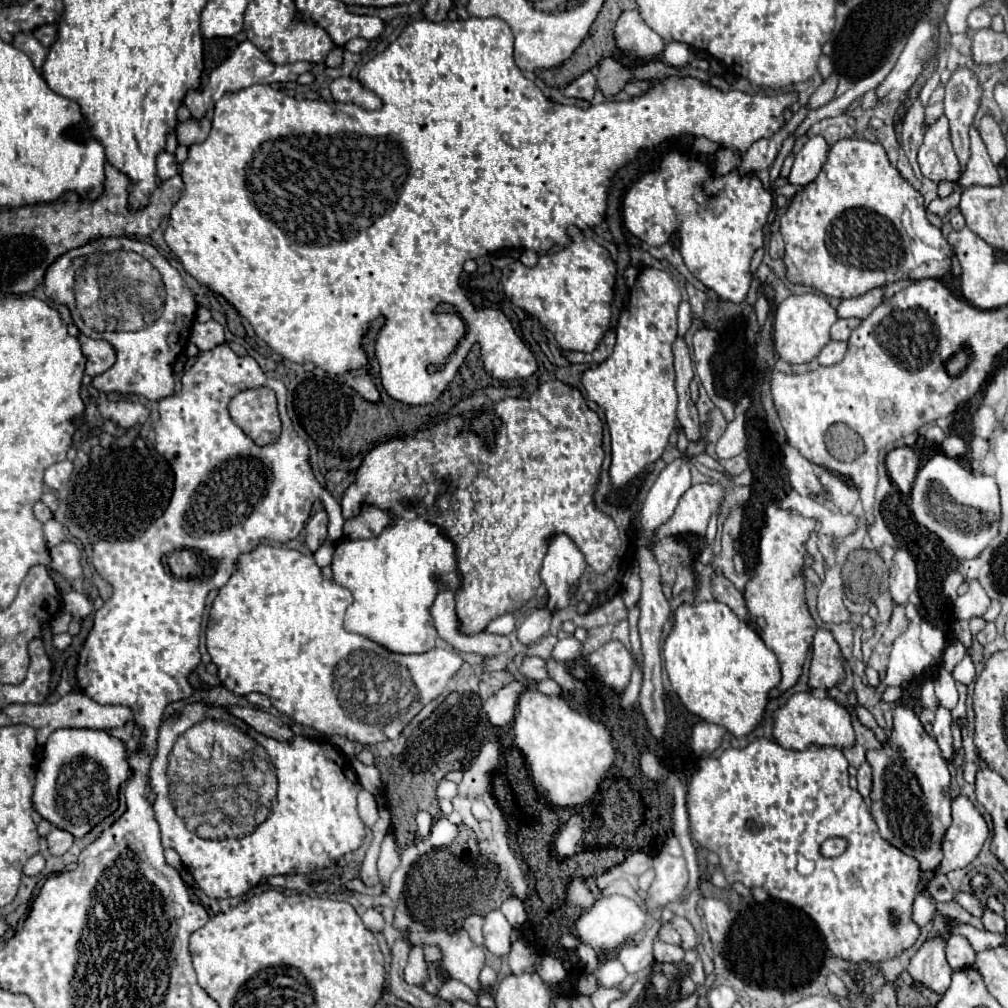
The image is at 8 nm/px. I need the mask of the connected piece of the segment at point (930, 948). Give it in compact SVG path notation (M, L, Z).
M945 936L925 942L911 958L907 972L913 976L913 980L919 980L933 992L943 994L949 988L953 972L945 960Z

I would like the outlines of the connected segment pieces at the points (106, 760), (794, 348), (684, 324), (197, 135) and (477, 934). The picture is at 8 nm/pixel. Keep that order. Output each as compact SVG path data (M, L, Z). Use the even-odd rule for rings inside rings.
M55 730L45 748L43 748L43 764L37 770L37 784L33 792L33 808L49 820L53 826L67 830L73 838L87 836L99 822L111 816L119 808L119 786L133 778L133 770L129 766L129 756L125 744L115 738L107 730Z
M819 294L789 296L775 308L773 340L781 360L789 364L805 364L817 358L817 354L831 342L831 326L837 322L837 310Z
M681 302L679 304L679 334L685 336L689 326L691 326L691 306L689 302Z
M207 116L203 118L191 118L187 122L179 122L175 132L177 132L177 138L181 144L185 146L191 146L191 144L197 144L197 142L203 142L207 138L211 130L211 120Z
M469 916L463 924L463 928L469 932L471 940L477 944L483 944L483 934L481 934L481 926L483 926L485 918L483 916Z

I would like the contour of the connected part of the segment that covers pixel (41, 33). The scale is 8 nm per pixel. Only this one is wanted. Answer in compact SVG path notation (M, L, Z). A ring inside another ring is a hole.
M47 24L47 26L37 28L37 30L33 32L33 36L35 36L45 48L49 48L49 46L57 40L57 28L55 28L53 24Z

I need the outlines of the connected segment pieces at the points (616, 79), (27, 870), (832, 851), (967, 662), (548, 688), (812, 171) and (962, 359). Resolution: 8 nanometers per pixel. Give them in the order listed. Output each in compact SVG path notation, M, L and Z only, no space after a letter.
M603 58L599 62L599 74L597 74L597 86L601 88L601 92L605 94L605 98L615 96L619 90L623 90L623 86L627 84L627 80L631 80L633 74L631 70L619 60L619 58Z
M35 854L35 856L31 856L31 858L27 860L27 864L25 864L25 868L23 868L23 874L25 874L25 876L37 876L37 874L41 874L43 868L45 868L43 856L41 856L41 854Z
M831 838L821 846L821 852L823 856L839 856L845 852L845 848L847 848L847 842L843 838Z
M969 654L953 668L951 676L953 676L957 682L961 682L961 684L971 684L971 682L973 682L973 678L975 678L975 666L973 666Z
M541 680L539 684L537 684L537 688L543 692L543 694L547 694L547 696L563 696L563 690L559 688L559 684L555 682L555 680Z
M813 136L807 144L795 154L795 162L789 174L789 182L795 186L805 186L813 182L827 160L827 142L821 136Z
M959 352L957 356L953 356L953 358L949 360L947 372L949 372L951 376L957 376L965 366L967 366L967 354L965 354L965 352Z

